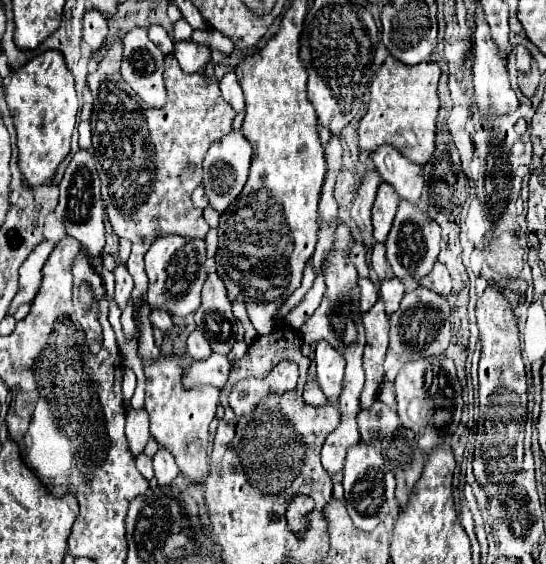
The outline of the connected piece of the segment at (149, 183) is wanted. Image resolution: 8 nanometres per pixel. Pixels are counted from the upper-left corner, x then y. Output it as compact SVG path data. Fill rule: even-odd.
M118 31L114 43L106 49L102 61L98 63L98 69L88 75L88 87L92 89L94 95L94 109L90 117L92 153L102 181L104 211L108 215L114 233L132 243L132 253L126 261L126 269L134 279L134 291L130 299L134 303L134 319L136 319L136 311L140 309L146 297L148 277L144 271L144 255L150 249L152 241L156 241L156 237L162 233L180 233L204 239L210 229L202 217L202 209L196 209L190 197L192 191L202 183L202 161L208 147L232 131L232 119L236 111L224 101L216 79L210 79L204 73L184 73L174 55L166 55L166 75L164 75L168 89L166 105L160 109L148 109L130 103L126 95L126 83L118 73L122 61L122 37L124 33Z

